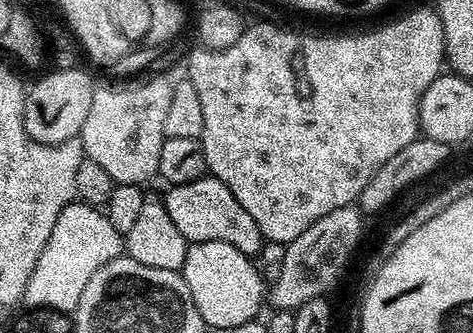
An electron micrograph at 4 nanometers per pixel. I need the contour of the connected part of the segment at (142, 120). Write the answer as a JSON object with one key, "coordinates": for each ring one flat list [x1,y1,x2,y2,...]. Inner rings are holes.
{"coordinates":[[165,77,135,80,139,79,126,80,126,85,98,84,79,136,86,158,99,163,116,184,141,187,144,181,157,177,159,151,163,151,166,138,163,123,171,104,174,82]]}

